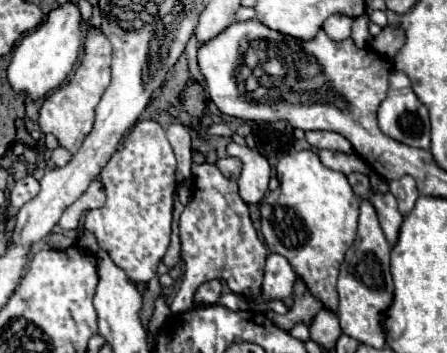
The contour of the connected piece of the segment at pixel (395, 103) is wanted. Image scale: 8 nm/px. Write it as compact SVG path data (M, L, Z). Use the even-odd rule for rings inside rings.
M393 71L389 77L389 93L387 99L379 105L379 125L383 129L383 133L387 133L389 137L411 145L411 147L421 147L421 149L429 149L429 139L431 139L431 125L429 125L429 111L427 107L415 97L411 81L405 73L401 71Z

